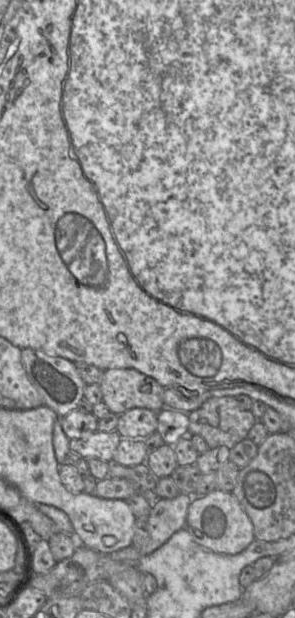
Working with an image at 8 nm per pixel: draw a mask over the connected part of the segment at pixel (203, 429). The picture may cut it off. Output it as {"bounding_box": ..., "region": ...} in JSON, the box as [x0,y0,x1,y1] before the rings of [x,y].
{"bounding_box":[188,396,258,449],"region":[[[232,396],[209,397],[188,416],[189,434],[200,435],[210,449],[220,446],[232,449],[247,438],[258,421],[251,410],[240,408]]]}

